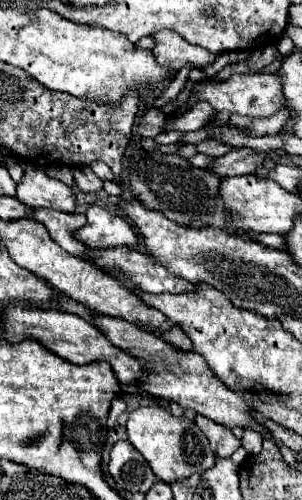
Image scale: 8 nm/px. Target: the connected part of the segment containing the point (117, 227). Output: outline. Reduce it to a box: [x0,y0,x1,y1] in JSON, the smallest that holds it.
[76,204,138,248]

